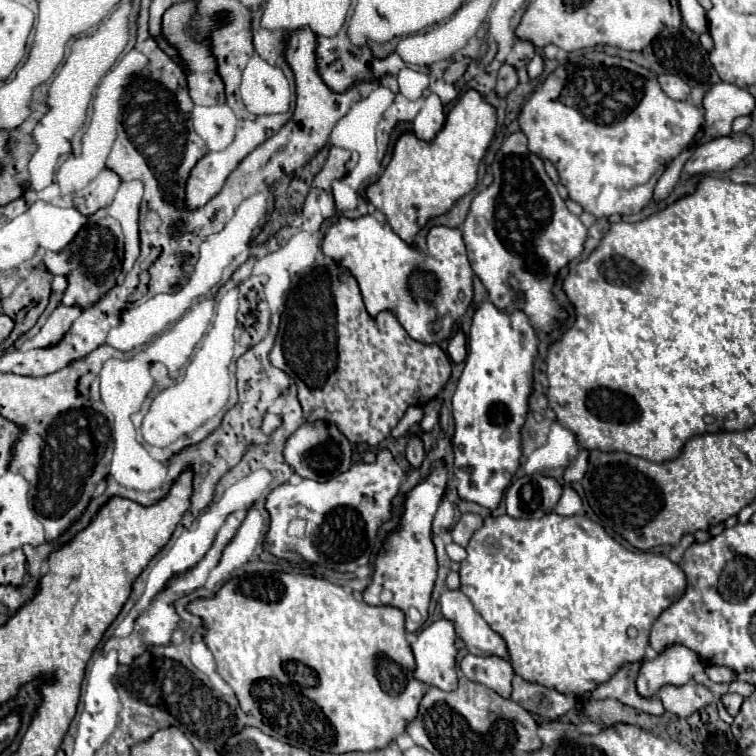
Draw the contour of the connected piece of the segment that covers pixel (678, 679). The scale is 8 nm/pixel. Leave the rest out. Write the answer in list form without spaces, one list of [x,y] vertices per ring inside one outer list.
[[[676,644],[654,658],[646,658],[636,680],[636,690],[642,698],[652,698],[666,684],[684,686],[696,672],[704,670],[702,660],[696,652]]]

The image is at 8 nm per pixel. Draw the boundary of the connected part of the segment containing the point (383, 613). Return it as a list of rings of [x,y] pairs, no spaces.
[[[260,572],[260,574],[242,574],[226,582],[218,594],[212,598],[198,598],[190,602],[188,610],[204,620],[204,642],[214,654],[218,674],[222,676],[217,683],[218,694],[226,693],[240,702],[240,708],[261,721],[261,730],[272,737],[282,738],[295,746],[314,748],[320,752],[332,754],[346,754],[346,752],[374,752],[386,748],[394,742],[400,734],[404,734],[406,726],[416,718],[418,704],[426,694],[426,684],[414,678],[414,656],[408,650],[406,642],[406,628],[404,628],[404,614],[394,606],[370,606],[364,602],[356,602],[352,594],[348,594],[342,586],[332,584],[324,578],[304,576],[304,574],[282,574],[282,572]]]

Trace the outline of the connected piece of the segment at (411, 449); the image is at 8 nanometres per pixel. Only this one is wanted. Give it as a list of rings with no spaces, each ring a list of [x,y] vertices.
[[[418,436],[410,438],[408,442],[408,448],[406,448],[406,460],[410,462],[412,468],[420,468],[422,460],[424,460],[424,448],[422,448],[422,442]]]

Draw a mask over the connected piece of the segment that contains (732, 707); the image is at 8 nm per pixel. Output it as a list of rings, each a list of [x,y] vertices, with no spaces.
[[[726,694],[726,696],[722,696],[722,704],[724,704],[724,708],[728,710],[730,716],[736,716],[736,712],[740,710],[742,700],[744,698],[740,694]]]

